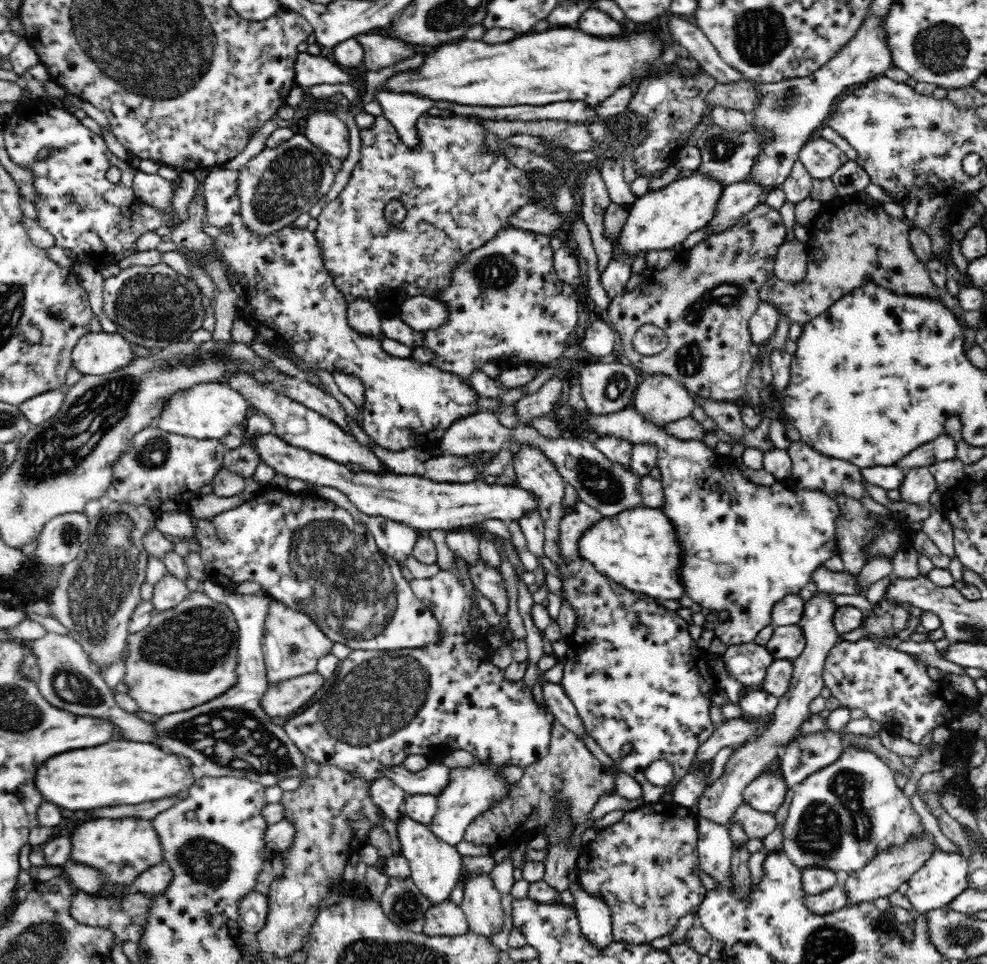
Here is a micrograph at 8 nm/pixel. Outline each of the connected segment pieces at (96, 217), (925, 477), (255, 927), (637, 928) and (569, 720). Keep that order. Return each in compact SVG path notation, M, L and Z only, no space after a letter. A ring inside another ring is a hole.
M31 98L17 102L15 111L4 118L2 133L6 143L4 149L12 161L32 170L33 186L40 193L34 203L36 220L54 236L54 246L70 252L79 264L88 264L99 271L110 264L118 264L126 256L138 255L136 240L144 232L188 220L190 201L198 195L204 197L199 178L201 171L180 171L178 186L174 186L172 212L160 214L133 193L132 181L137 171L128 161L116 157L104 139L81 124L71 112L49 108L39 100ZM42 148L50 148L50 153L44 160L38 160ZM111 166L120 169L118 183L106 178Z
M928 467L908 469L904 482L898 486L900 500L910 504L924 504L937 491L937 482Z
M252 890L238 902L238 925L241 931L257 934L266 924L268 914L267 896Z
M674 801L645 803L629 811L620 822L598 830L594 842L583 846L577 863L574 879L590 895L610 905L614 942L648 944L657 938L670 935L678 919L695 913L704 900L706 887L696 877L700 870L697 856L698 824L694 813Z
M545 681L542 684L542 695L544 703L549 711L555 715L555 719L558 719L566 728L574 731L578 739L582 740L587 733L585 726L574 703L564 693L563 687L559 683Z

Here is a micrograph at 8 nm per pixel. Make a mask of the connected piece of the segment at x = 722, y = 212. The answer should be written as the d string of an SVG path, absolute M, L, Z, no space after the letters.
M742 181L726 185L716 204L714 218L706 224L708 234L722 232L734 226L752 208L764 203L768 189L756 181Z

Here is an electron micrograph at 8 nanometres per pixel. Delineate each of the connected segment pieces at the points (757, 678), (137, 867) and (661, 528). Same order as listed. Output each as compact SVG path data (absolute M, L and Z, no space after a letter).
M754 641L727 646L722 656L728 674L744 686L754 688L759 688L764 682L766 670L774 660L765 646L758 645Z
M127 817L124 819L104 819L84 822L84 826L74 829L72 853L68 860L86 864L94 870L100 870L111 884L133 887L140 874L152 866L165 864L161 840L150 820Z
M650 507L630 508L624 510L616 516L606 516L598 522L594 522L590 528L584 530L584 536L578 540L578 550L576 555L582 559L588 559L596 570L608 575L612 581L622 584L634 592L644 594L658 600L675 600L678 601L686 596L686 587L680 581L680 564L682 564L682 556L686 549L682 549L682 541L676 533L674 521L662 511L662 509Z

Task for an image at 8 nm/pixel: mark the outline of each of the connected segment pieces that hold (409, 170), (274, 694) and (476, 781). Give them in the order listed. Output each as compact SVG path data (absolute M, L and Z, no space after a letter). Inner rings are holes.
M427 112L422 114L420 120L416 122L418 143L412 147L405 145L400 140L396 127L384 117L384 114L376 116L371 127L359 130L361 140L360 159L354 166L344 189L322 209L317 217L318 226L314 232L316 239L318 239L318 245L320 245L320 251L322 251L322 257L324 257L324 267L334 277L334 285L342 291L342 294L346 297L346 303L350 304L353 300L362 297L370 301L370 304L378 311L380 316L392 317L398 314L402 302L412 298L412 296L436 296L438 291L451 283L451 272L465 259L464 256L482 246L485 242L492 240L497 232L510 227L511 224L507 220L518 212L520 207L530 203L531 182L529 182L529 176L526 172L512 165L506 157L494 153L484 144L486 130L481 127L482 120L484 119L480 119L480 117L462 117L453 114L450 117L442 118L430 116ZM390 200L399 200L406 207L406 216L400 224L390 224L384 217L384 208Z
M316 672L278 682L278 684L268 684L260 702L262 709L270 717L290 717L314 698L314 694L322 688L324 681L324 677Z
M476 760L470 767L449 768L448 784L438 798L438 811L429 825L432 833L443 842L457 846L463 839L468 826L479 815L490 811L495 801L502 801L510 792L510 783L500 774L498 764Z

